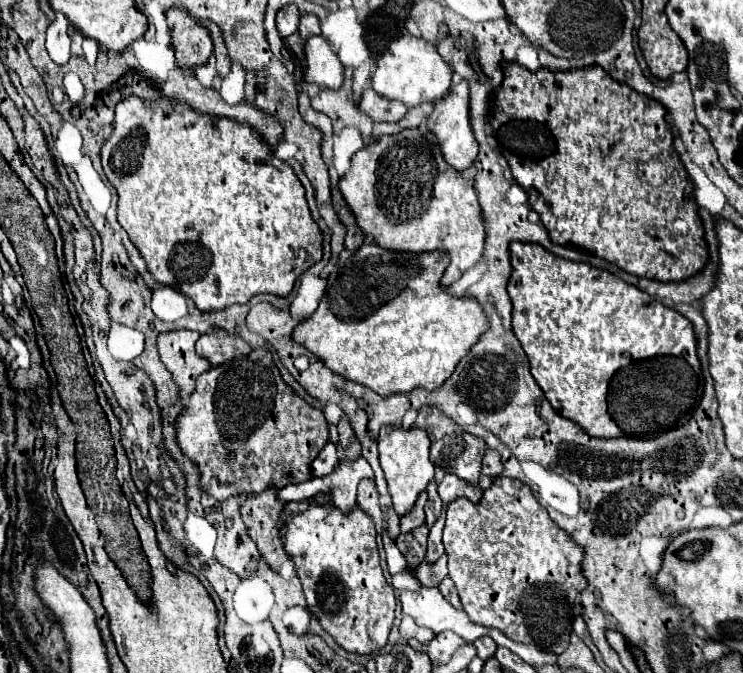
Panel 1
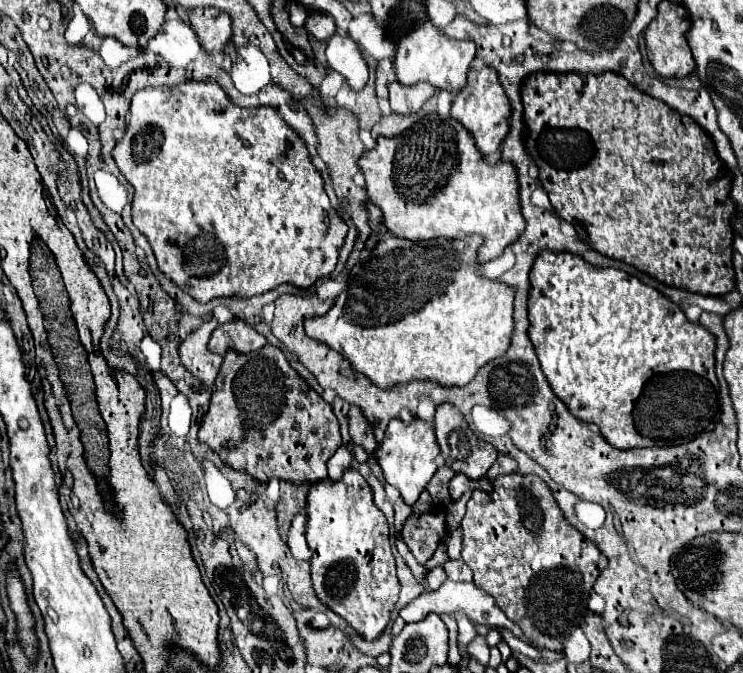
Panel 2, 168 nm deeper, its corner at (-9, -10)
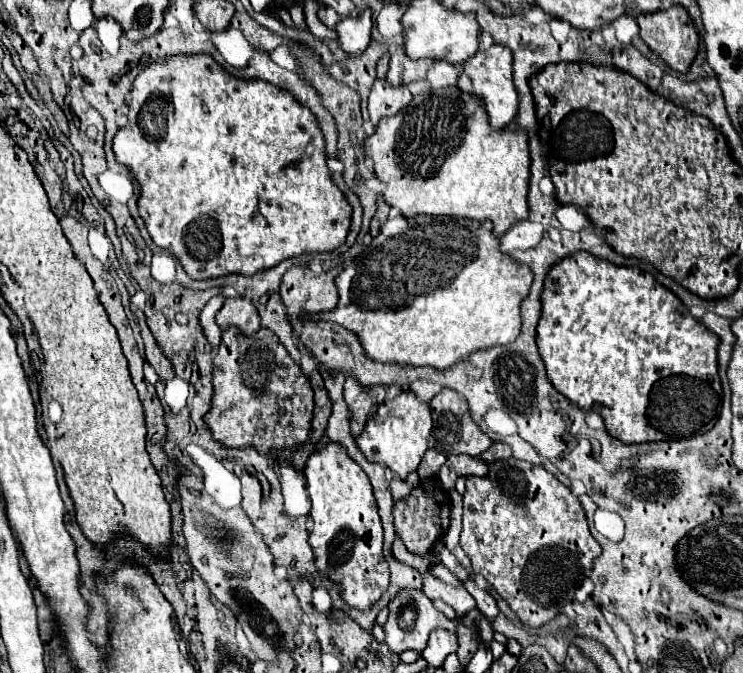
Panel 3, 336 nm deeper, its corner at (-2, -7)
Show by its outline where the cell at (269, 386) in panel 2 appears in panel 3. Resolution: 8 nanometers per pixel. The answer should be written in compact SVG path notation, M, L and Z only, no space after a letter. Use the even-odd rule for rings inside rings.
M228 327L214 355L212 383L212 409L204 421L224 447L244 449L254 445L260 453L268 453L272 449L298 447L308 439L314 409L312 387L300 365L290 359L270 329L260 327L254 335L242 335L236 327Z

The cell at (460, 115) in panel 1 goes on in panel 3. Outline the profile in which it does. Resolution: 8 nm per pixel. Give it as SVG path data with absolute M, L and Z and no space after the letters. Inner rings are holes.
M492 45L488 51L478 51L474 57L470 57L464 67L462 75L458 79L458 87L462 91L470 91L474 95L480 95L484 99L486 113L490 117L492 127L506 127L510 121L514 121L518 113L518 93L512 81L512 51L502 45Z

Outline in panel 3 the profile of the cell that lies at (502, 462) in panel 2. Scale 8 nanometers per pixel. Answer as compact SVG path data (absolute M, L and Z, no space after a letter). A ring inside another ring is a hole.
M494 441L492 447L486 449L480 457L482 457L486 463L494 463L494 461L498 461L498 459L508 459L510 455L512 455L510 445L506 445L506 443L502 443L502 441Z

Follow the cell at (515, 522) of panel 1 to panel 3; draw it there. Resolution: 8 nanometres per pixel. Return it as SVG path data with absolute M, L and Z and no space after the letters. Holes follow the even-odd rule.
M516 457L492 463L486 477L466 477L462 521L460 545L472 561L472 573L484 575L516 611L520 621L532 629L540 629L574 599L574 591L588 577L594 559L602 551L588 531L588 519L578 497L574 497L568 487L544 467Z

